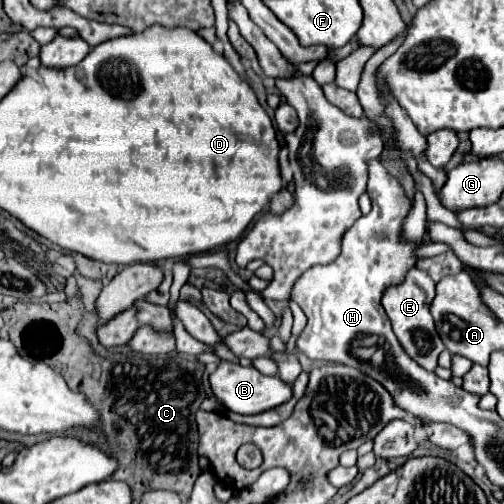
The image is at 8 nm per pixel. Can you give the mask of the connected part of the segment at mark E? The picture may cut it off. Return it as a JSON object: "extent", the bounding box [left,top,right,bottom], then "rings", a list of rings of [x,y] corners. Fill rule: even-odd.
{"extent":[382,268,444,372],"rings":[[[412,268],[412,272],[408,272],[408,276],[402,284],[388,288],[384,292],[386,296],[382,296],[382,306],[392,322],[392,330],[396,334],[398,342],[402,344],[406,354],[414,362],[418,362],[422,368],[426,368],[428,372],[436,370],[438,356],[444,350],[444,344],[438,338],[436,328],[434,328],[434,320],[430,316],[430,304],[434,300],[434,292],[436,292],[436,288],[434,288],[432,278],[426,272],[422,272],[420,268]]]}

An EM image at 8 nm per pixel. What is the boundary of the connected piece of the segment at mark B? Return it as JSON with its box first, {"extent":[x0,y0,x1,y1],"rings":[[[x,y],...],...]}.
{"extent":[210,360,292,414],"rings":[[[224,360],[210,374],[210,386],[212,392],[218,396],[218,400],[222,402],[222,406],[236,414],[260,414],[292,398],[292,384],[284,382],[278,374],[266,376],[252,366],[240,366],[236,362],[224,362]]]}

